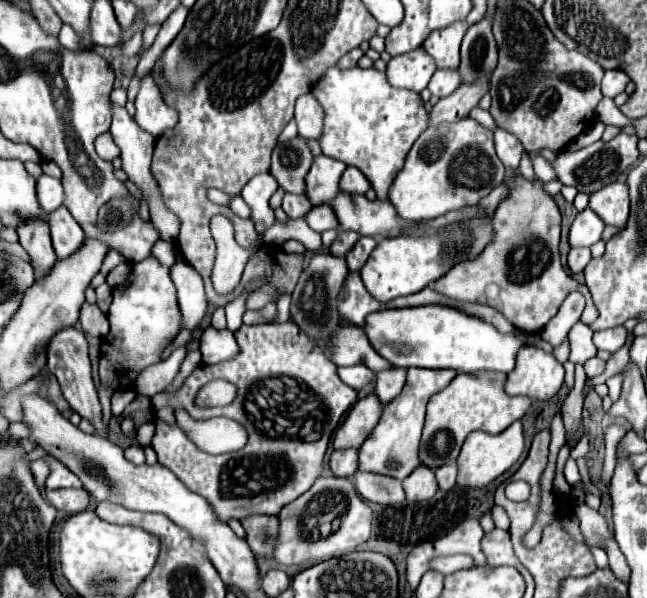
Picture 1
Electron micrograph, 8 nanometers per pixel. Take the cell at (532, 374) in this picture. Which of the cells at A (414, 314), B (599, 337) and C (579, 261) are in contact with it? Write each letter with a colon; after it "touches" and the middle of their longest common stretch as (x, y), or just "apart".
A: touches (515, 361)
B: apart
C: apart

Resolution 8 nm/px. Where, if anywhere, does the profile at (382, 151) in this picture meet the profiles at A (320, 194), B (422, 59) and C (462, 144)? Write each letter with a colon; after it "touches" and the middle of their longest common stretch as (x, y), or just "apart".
A: touches (336, 159)
B: touches (399, 86)
C: touches (404, 162)

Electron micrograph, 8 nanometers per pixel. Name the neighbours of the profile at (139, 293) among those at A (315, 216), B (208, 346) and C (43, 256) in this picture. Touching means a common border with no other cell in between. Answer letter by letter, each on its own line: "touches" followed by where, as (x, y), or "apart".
A: apart
B: apart
C: apart

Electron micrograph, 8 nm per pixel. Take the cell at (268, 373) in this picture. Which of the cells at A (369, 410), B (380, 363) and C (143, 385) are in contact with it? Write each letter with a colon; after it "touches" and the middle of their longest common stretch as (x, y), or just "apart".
A: touches (342, 418)
B: touches (331, 359)
C: touches (158, 393)

